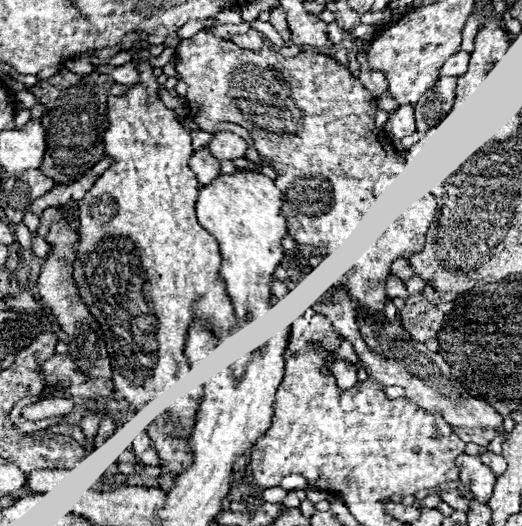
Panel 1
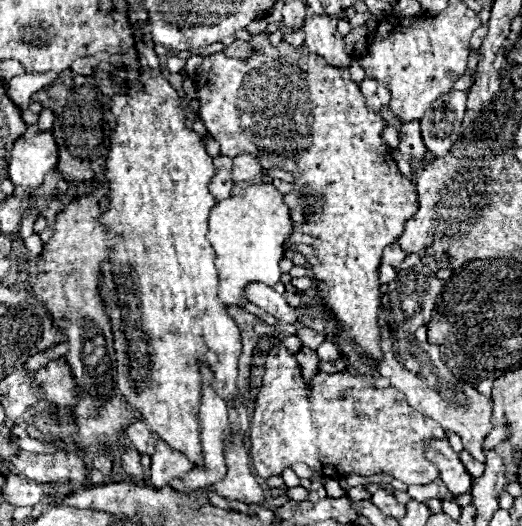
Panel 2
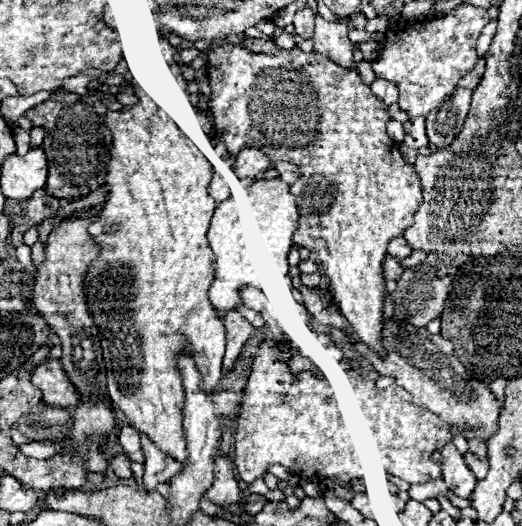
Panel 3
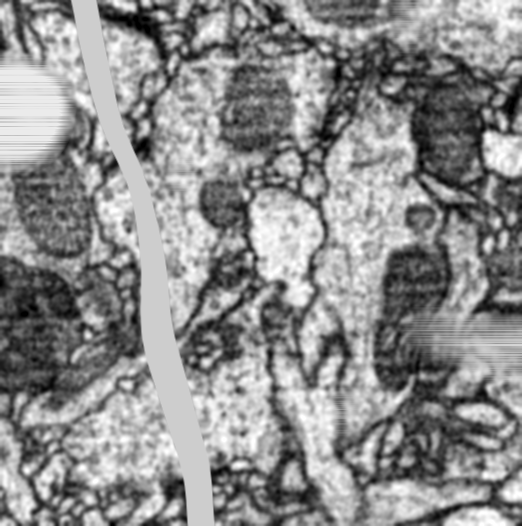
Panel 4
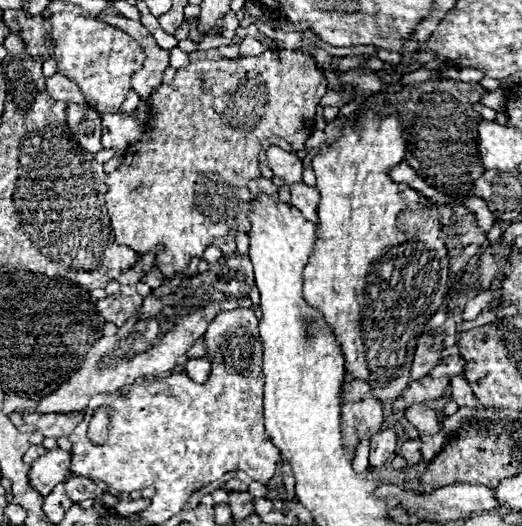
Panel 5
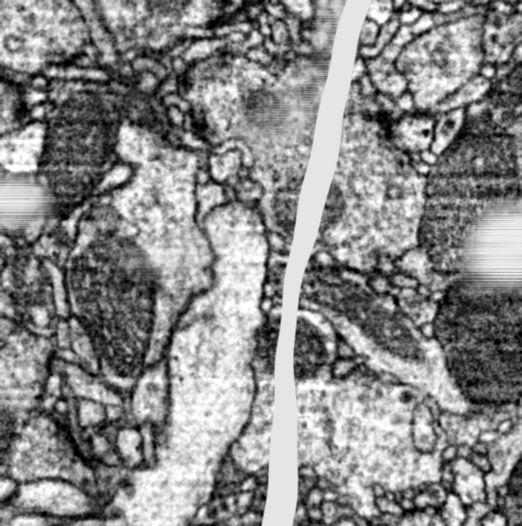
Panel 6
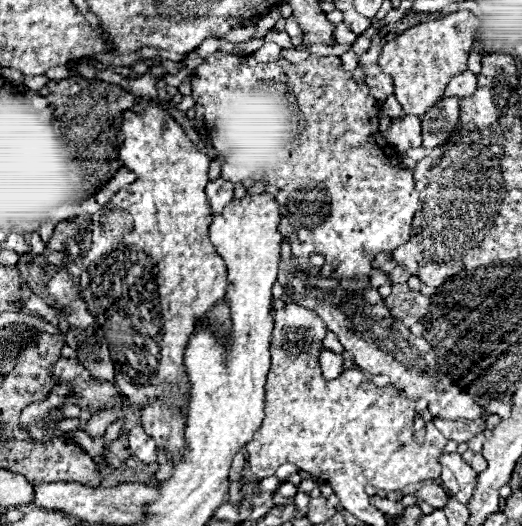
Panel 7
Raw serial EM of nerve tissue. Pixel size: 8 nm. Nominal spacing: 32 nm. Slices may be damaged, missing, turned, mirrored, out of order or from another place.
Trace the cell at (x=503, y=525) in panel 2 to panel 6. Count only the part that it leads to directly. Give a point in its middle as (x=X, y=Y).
(x=496, y=523)

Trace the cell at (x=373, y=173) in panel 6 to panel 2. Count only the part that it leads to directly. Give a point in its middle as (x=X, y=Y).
(x=293, y=111)

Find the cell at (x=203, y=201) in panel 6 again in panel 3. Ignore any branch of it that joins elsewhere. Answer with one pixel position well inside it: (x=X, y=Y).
(x=220, y=188)

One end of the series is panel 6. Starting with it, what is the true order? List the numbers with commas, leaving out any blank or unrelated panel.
6, 5, 7, 1, 4, 3, 2

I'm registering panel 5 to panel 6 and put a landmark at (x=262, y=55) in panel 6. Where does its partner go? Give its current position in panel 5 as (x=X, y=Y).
(x=245, y=50)

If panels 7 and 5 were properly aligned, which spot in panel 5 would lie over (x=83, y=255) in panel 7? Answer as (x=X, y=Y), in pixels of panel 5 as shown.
(x=446, y=246)

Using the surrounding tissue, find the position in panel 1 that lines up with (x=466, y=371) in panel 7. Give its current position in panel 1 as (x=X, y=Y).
(x=480, y=383)

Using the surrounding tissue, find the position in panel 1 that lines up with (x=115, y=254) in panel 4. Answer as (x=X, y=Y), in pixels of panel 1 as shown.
(x=410, y=261)

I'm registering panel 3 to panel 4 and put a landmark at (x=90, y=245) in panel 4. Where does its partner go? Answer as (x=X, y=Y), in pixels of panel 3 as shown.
(x=426, y=234)

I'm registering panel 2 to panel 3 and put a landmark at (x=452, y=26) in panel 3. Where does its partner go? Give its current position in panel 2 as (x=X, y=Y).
(x=444, y=27)

